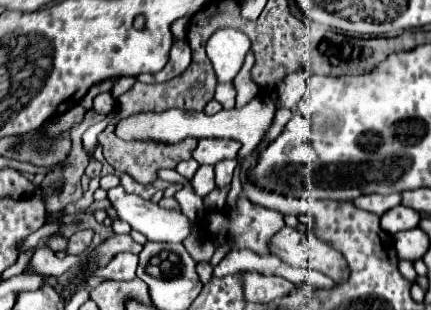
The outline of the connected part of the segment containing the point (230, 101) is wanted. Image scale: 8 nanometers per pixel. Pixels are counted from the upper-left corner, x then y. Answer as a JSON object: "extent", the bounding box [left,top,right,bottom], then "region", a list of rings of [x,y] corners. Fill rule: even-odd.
{"extent":[214,83,236,109],"region":[[[228,83],[228,85],[218,85],[214,99],[216,99],[224,109],[232,109],[232,107],[234,107],[234,99],[236,99],[236,89],[234,89],[234,85],[232,85],[232,83]]]}

